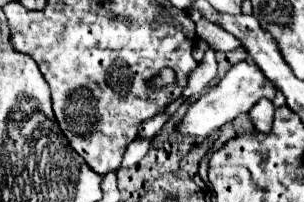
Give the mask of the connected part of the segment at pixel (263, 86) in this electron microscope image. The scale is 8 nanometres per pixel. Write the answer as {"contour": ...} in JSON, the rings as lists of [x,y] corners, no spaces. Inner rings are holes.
{"contour":[[[238,62],[228,70],[228,74],[218,84],[212,86],[210,92],[206,92],[198,102],[194,102],[188,108],[178,130],[182,134],[196,134],[206,138],[226,122],[232,122],[238,114],[248,112],[260,98],[274,100],[274,96],[276,96],[276,86],[262,74],[262,70],[258,70],[258,66],[254,66],[254,62]]]}

